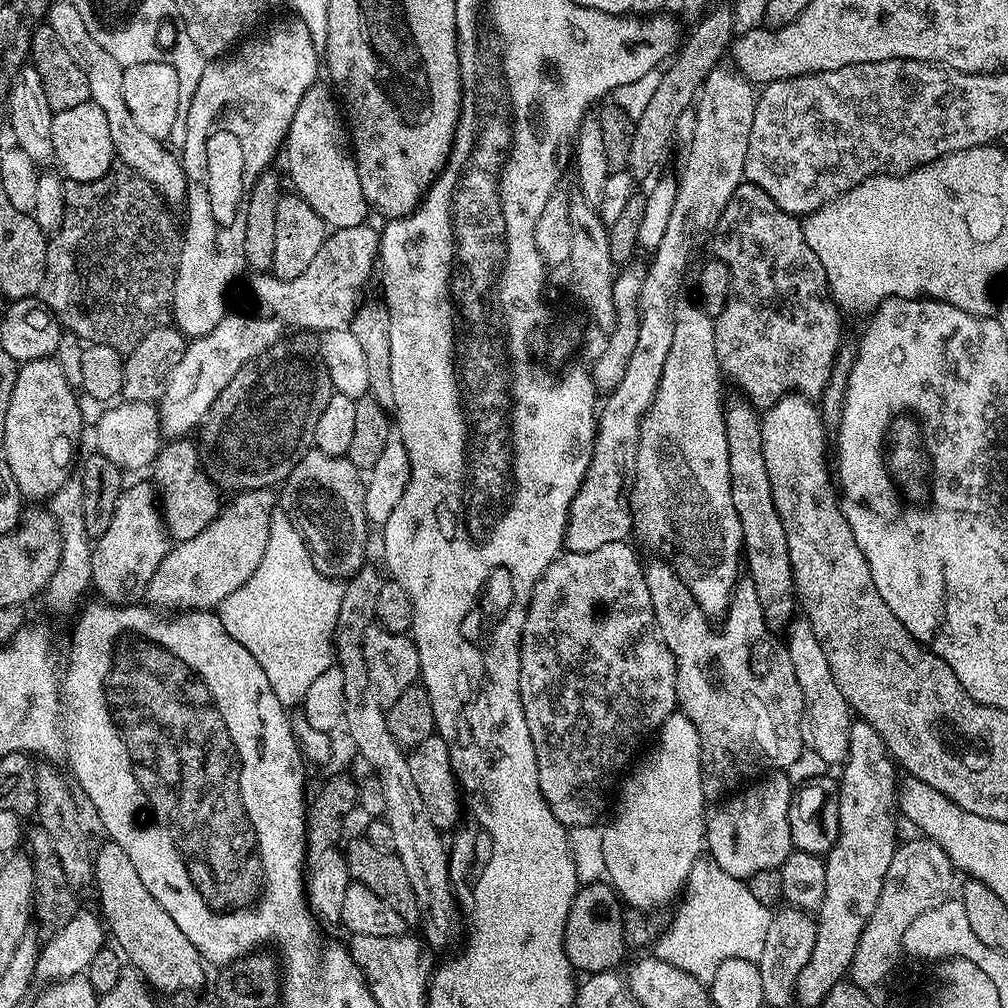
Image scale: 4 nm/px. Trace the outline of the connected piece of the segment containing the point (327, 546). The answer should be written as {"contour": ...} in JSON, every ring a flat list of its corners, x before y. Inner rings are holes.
{"contour":[[315,450,300,459,282,485,283,511,287,512,289,520,304,537,316,569,331,580,347,581,365,567,364,551,368,548,370,525,364,509,364,486,361,469,355,468,347,456,331,456]]}

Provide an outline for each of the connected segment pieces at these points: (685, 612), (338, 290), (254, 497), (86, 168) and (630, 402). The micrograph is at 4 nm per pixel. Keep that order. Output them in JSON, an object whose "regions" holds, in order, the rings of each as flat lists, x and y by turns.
{"regions":[[[652,558,652,561,647,561,644,577,646,586,650,586,650,602,654,602,656,628,676,663,676,702,679,711,687,714,698,730,705,797,712,802,719,801,725,794,743,785,744,776,755,777,765,770,788,769,790,762,805,751,800,725,804,699,794,674,794,662,788,653,788,645,769,628,762,602,758,602,758,594,754,590,754,582,744,578,737,583,732,592,732,601,728,603,728,611,722,617,724,625,715,628,712,625,715,623,701,610,698,602,694,602,694,594,686,590,667,559]],[[365,222,349,228,335,229,325,239,322,250,318,250,318,254,314,254,314,262,310,262,310,266,306,266,306,270,302,270,302,274,298,274,298,278,280,280,274,274,253,275,252,296,260,303,259,311,285,325,293,324,293,329,307,330,313,334,324,332,327,328,340,328,343,324,345,327,361,303,360,291,363,290,364,283,367,282,372,272,374,274,374,269,378,264,380,232,372,229,370,225,371,223]],[[259,488,253,492,237,492,231,497,233,500,223,505,220,512,214,518,214,522,210,522,210,526,206,526,206,530,202,530,202,534,198,534,198,538,193,540,181,540,173,543,168,549,166,558,162,558,162,562,158,566,158,570,154,570,154,578,148,580,148,591,146,600,153,609,167,610,172,614,182,612,191,612,193,610,212,610,221,604,230,594,234,594,234,590,238,590,238,586,242,586,246,582,246,578,250,578,250,574,254,574,254,570,258,570,258,562,262,562,262,554,266,554,266,542,270,538,270,526,272,525,272,513,278,504,278,496,271,488]],[[87,100,82,102,82,106,55,113,52,118,52,154,55,163,60,163,59,171,69,181,81,184,105,176,114,166,114,153,110,142,110,125,106,122,102,106]],[[717,66,710,70,694,101,696,121,692,124,692,145,684,160,684,169,678,173,677,198,666,232,651,253,652,261,646,265,637,302,640,310,638,342,630,354,622,380,599,405,590,466,570,506,564,531,564,548,570,552,598,550,598,546,606,546,606,542,627,541,633,535,630,489,636,471,638,434,642,418,658,391,662,366,666,366,666,354,670,354,670,342,674,342,677,313,674,308,672,312,672,303,684,280,684,271,696,252,700,235,711,233,736,187,745,183,746,146,750,142,750,126,754,126,758,92,739,68,727,67]]]}

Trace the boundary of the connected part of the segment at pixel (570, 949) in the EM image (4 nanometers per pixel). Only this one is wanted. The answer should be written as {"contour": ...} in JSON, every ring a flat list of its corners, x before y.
{"contour":[[597,882,577,887,570,914,566,914,564,931,566,958,570,958,577,973,610,972,621,967,620,959,626,945,626,915,623,911,622,901,611,883]]}

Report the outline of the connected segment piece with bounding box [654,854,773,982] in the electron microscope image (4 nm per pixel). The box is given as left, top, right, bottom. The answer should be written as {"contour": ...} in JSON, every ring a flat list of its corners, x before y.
{"contour":[[701,854,690,870,682,889,683,896,684,901,681,902,672,925,665,930,664,936,656,940,656,949,654,949,656,959,678,966,678,970,690,974,701,982,711,982,714,978,714,970,722,962,726,962,726,958,759,961,762,954,762,942,766,942,766,930,770,926,773,913,766,906,762,906,762,902,758,902,758,898,754,898,754,894,750,894,748,887,741,881,726,874,726,870,722,870,711,856]]}

